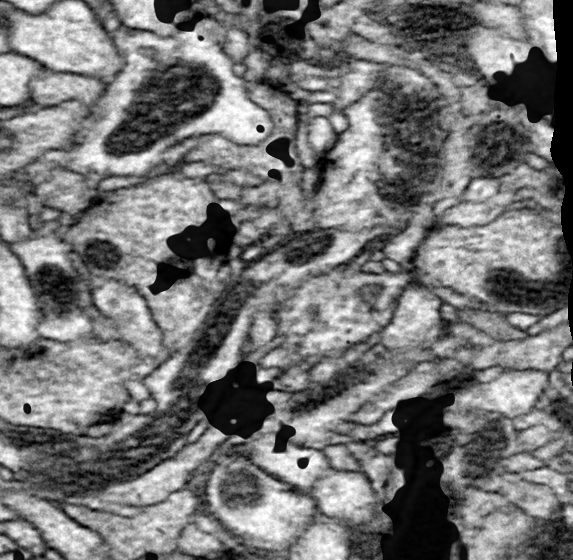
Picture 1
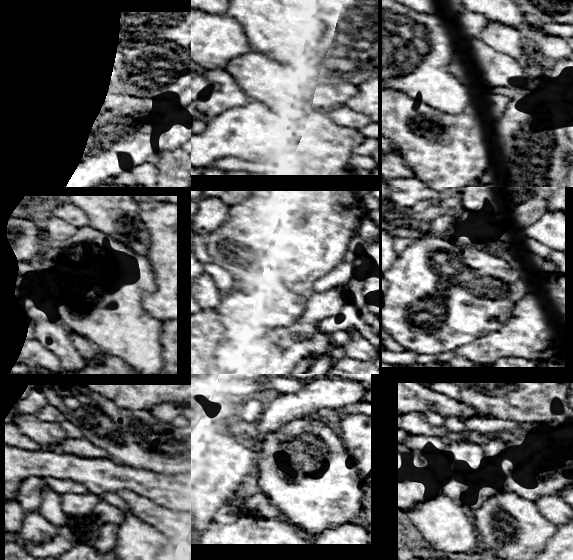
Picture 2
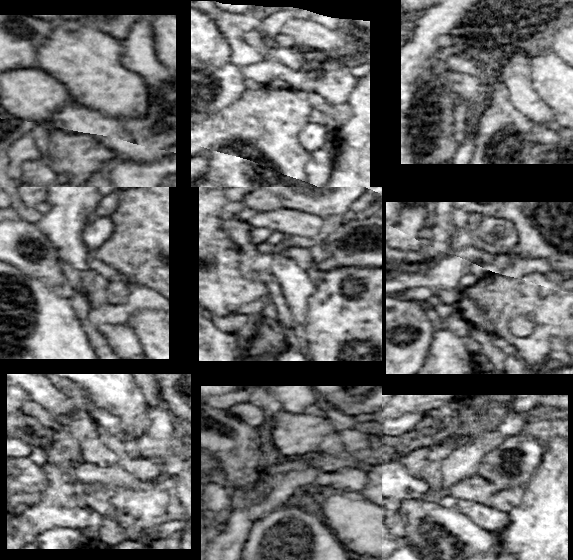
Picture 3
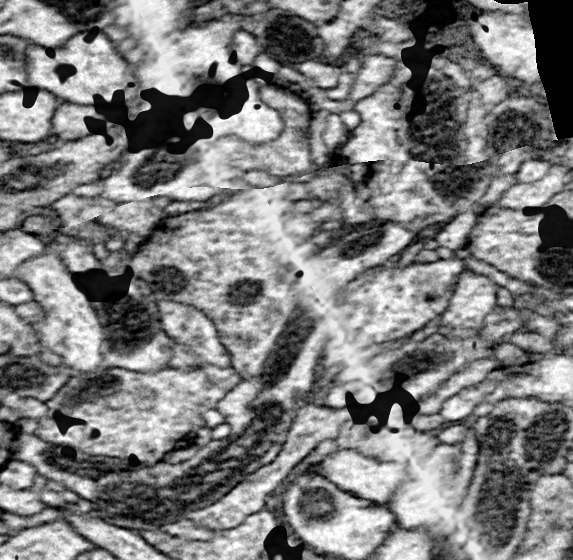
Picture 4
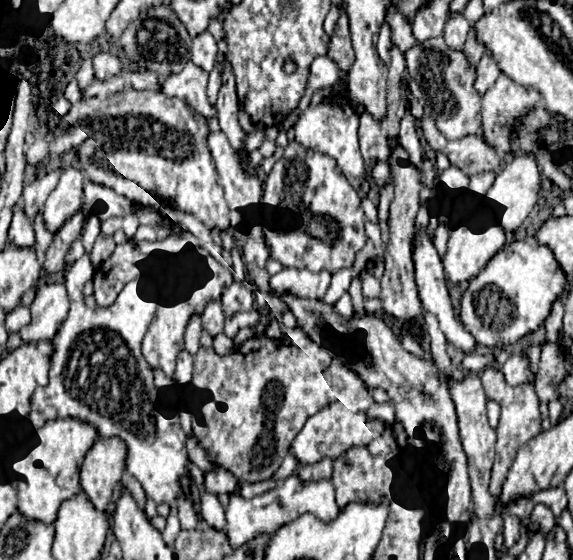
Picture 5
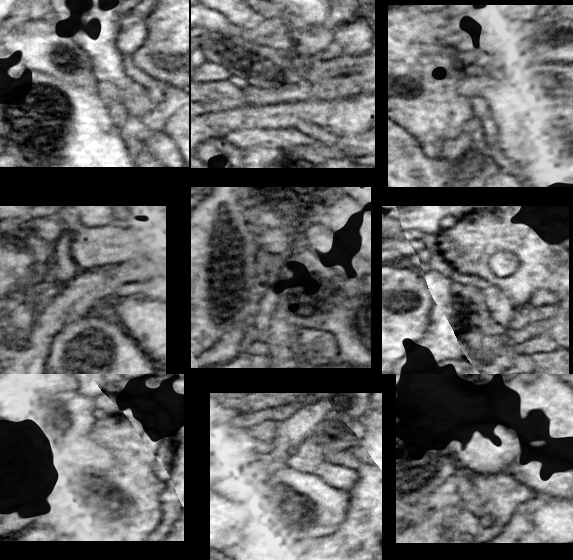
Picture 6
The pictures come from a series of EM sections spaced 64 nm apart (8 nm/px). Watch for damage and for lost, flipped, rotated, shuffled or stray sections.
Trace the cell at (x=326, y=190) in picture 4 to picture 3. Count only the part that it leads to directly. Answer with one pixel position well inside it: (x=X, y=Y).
(x=260, y=201)

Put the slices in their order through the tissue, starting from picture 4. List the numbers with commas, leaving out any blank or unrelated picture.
4, 1, 5, 2, 6, 3

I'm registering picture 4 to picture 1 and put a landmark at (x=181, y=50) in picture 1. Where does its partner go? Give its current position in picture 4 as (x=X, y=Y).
(x=187, y=55)

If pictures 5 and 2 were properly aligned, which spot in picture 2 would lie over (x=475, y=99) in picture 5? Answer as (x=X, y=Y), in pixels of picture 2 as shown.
(x=541, y=502)

